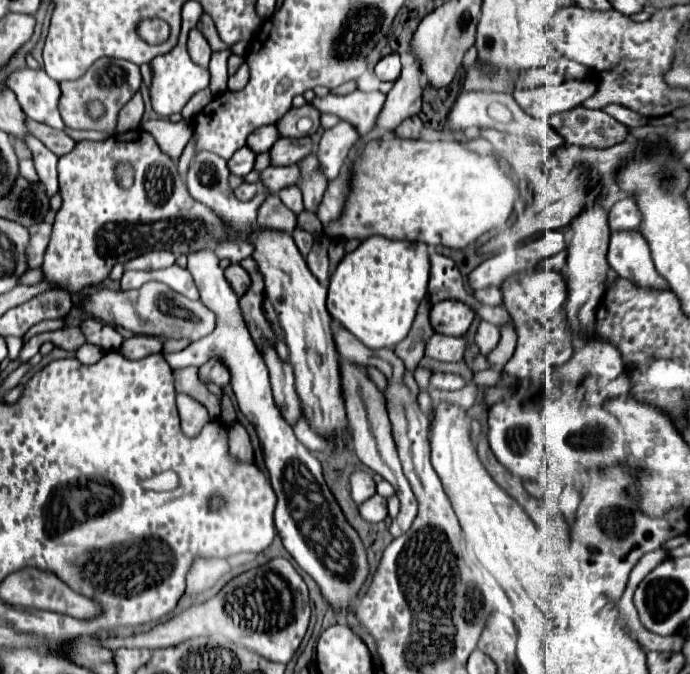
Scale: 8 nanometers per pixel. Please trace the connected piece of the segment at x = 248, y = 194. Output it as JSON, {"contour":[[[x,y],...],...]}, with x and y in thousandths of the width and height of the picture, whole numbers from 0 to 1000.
{"contour":[[[351,270],[351,273],[339,282],[339,291],[342,291],[345,297],[357,300],[357,297],[365,297],[365,294],[371,291],[371,285],[374,285],[374,276],[371,276],[371,273],[357,273],[357,270]]]}

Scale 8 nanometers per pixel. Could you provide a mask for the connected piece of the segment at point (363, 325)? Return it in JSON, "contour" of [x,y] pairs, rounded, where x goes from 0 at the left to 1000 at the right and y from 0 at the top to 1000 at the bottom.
{"contour":[[[539,350],[493,386],[478,409],[472,457],[533,516],[568,516],[594,493],[606,451],[617,439],[620,409],[623,377],[617,362]]]}

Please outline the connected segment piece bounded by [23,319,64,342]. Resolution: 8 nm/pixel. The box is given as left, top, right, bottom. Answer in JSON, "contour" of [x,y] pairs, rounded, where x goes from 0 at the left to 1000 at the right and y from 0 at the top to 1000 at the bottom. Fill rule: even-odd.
{"contour":[[[93,473],[68,475],[49,482],[41,493],[33,499],[35,507],[39,507],[46,499],[70,491],[80,491],[88,488],[93,481]]]}

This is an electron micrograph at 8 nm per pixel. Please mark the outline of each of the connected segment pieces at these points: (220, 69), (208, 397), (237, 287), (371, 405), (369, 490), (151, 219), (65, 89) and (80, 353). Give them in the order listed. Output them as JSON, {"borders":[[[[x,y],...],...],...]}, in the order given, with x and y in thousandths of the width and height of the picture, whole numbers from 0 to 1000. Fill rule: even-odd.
{"borders":[[[[328,71],[322,77],[310,77],[307,89],[304,89],[304,134],[310,139],[319,139],[328,134],[328,119],[330,119],[330,107],[328,107],[328,92],[333,86],[336,74]]],[[[284,546],[252,549],[252,573],[255,573],[255,582],[258,585],[272,585],[281,593],[287,593],[290,599],[296,599],[299,608],[304,611],[304,620],[307,623],[316,623],[319,620],[319,611],[322,611],[319,608],[319,596],[316,596],[316,591],[299,573],[290,570],[287,549]]],[[[336,392],[325,401],[325,409],[330,415],[330,421],[336,424],[336,430],[342,433],[342,439],[351,439],[357,430],[359,430],[359,421],[362,421],[362,412],[359,412],[359,404],[354,404],[351,395],[345,392]]],[[[496,537],[496,579],[499,579],[504,623],[510,632],[510,665],[516,671],[516,677],[539,700],[545,700],[557,712],[562,712],[571,721],[574,736],[580,742],[580,760],[574,769],[568,769],[568,777],[565,777],[565,792],[571,798],[577,798],[597,780],[603,760],[606,760],[606,748],[603,748],[603,739],[591,721],[591,712],[583,703],[583,694],[580,694],[580,682],[577,682],[577,674],[571,665],[571,650],[565,641],[565,623],[562,623],[562,611],[559,611],[559,599],[557,599],[557,585],[536,567],[528,543],[507,540],[507,537]]],[[[510,700],[507,706],[507,730],[516,748],[525,748],[536,736],[545,733],[545,715],[536,700]]],[[[188,193],[183,199],[174,199],[180,205],[157,205],[151,211],[113,211],[104,226],[93,228],[84,240],[84,261],[87,261],[87,291],[90,291],[90,309],[81,318],[75,350],[70,359],[70,368],[64,374],[64,389],[58,395],[64,415],[87,430],[96,430],[101,436],[116,433],[125,424],[142,424],[148,421],[165,392],[180,392],[203,377],[220,374],[220,371],[243,371],[255,380],[261,377],[278,377],[287,371],[310,371],[316,359],[330,356],[333,338],[319,320],[299,309],[296,303],[284,300],[272,279],[267,264],[258,258],[255,243],[246,231],[241,231],[220,199],[212,193]],[[171,243],[188,243],[194,252],[194,273],[188,279],[177,279],[168,264],[168,246]]],[[[145,86],[139,89],[128,107],[104,122],[87,122],[87,148],[84,148],[84,163],[96,187],[107,193],[151,193],[162,199],[162,190],[168,187],[168,172],[174,160],[200,136],[206,122],[203,101],[186,89],[168,89],[168,86]],[[142,148],[151,157],[151,169],[139,178],[125,169],[125,154]]],[[[122,510],[122,513],[116,513],[116,516],[110,519],[110,531],[113,531],[116,537],[122,537],[122,540],[136,540],[136,537],[142,537],[148,528],[151,528],[151,519],[142,516],[142,513],[133,513],[133,510]]]]}

